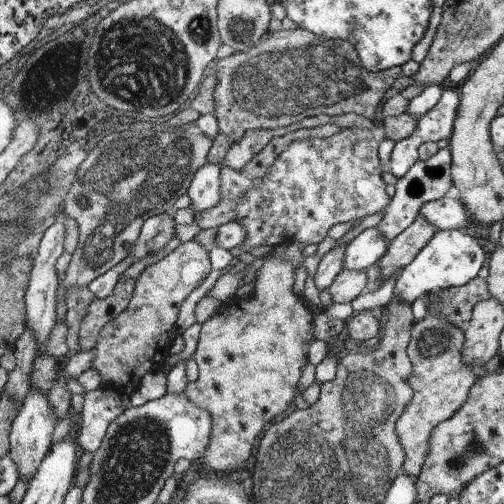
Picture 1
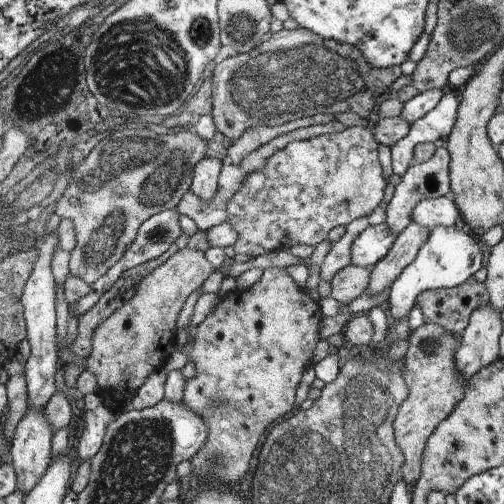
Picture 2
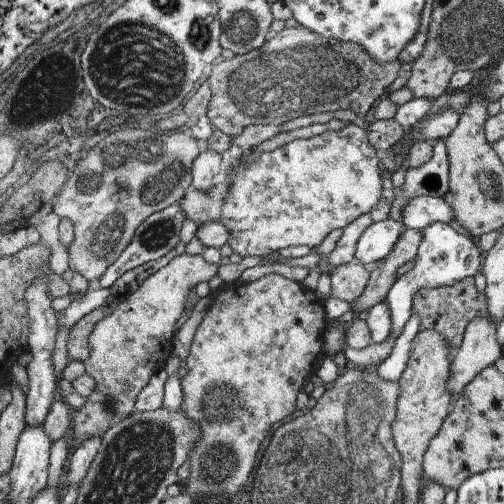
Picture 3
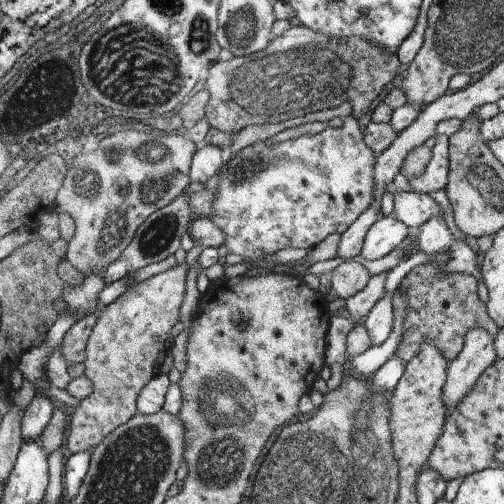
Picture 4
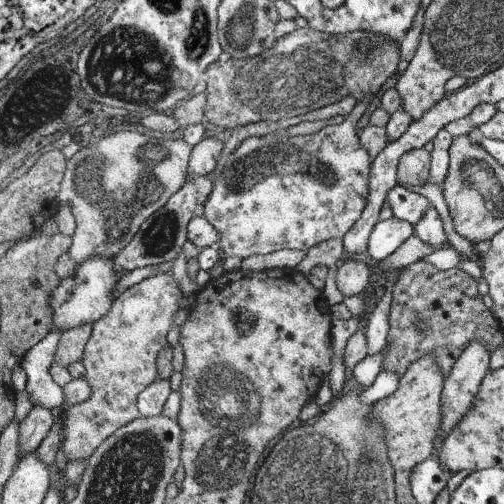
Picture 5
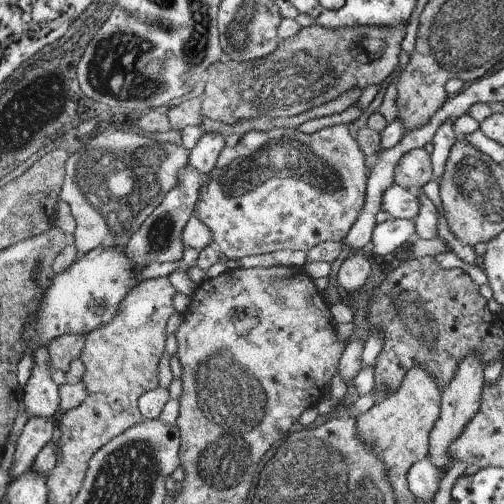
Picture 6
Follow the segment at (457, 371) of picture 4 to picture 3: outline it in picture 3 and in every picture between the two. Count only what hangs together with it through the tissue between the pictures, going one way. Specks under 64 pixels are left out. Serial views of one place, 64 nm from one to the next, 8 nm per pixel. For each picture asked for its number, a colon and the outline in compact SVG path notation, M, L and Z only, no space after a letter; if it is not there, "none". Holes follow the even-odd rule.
3: M475 318L465 328L461 348L453 352L447 390L459 396L477 374L495 364L501 356L503 348L497 342L497 324L491 318Z

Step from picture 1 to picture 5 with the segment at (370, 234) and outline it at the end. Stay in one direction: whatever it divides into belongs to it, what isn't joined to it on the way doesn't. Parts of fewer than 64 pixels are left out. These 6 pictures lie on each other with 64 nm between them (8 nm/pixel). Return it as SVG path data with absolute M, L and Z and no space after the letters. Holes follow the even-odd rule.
M387 218L383 222L377 222L367 244L367 254L373 260L387 258L399 244L403 244L409 236L415 236L415 228L399 218Z

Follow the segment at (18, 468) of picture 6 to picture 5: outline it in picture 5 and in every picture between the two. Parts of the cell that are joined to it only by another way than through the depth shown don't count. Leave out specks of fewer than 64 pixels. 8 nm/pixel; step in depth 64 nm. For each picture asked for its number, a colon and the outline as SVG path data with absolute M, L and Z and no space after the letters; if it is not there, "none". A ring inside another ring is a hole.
5: M33 408L25 420L19 424L19 458L25 458L27 454L33 454L39 444L45 440L53 426L51 412L45 408Z

